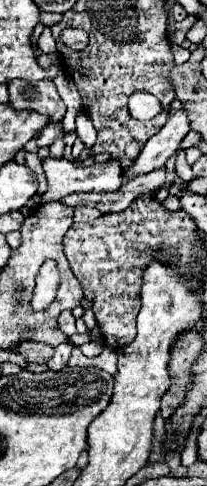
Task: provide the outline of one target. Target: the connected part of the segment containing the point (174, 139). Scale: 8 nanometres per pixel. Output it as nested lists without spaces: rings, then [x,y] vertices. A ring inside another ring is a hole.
[[[184,109],[174,111],[168,123],[154,137],[146,141],[136,163],[122,173],[122,179],[132,179],[136,175],[144,175],[148,171],[164,167],[166,159],[178,151],[180,141],[188,135],[188,131],[190,131],[190,121],[188,121],[186,111]]]

